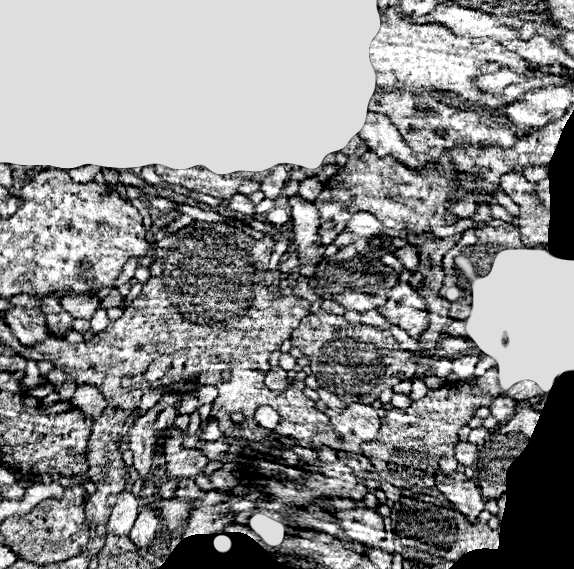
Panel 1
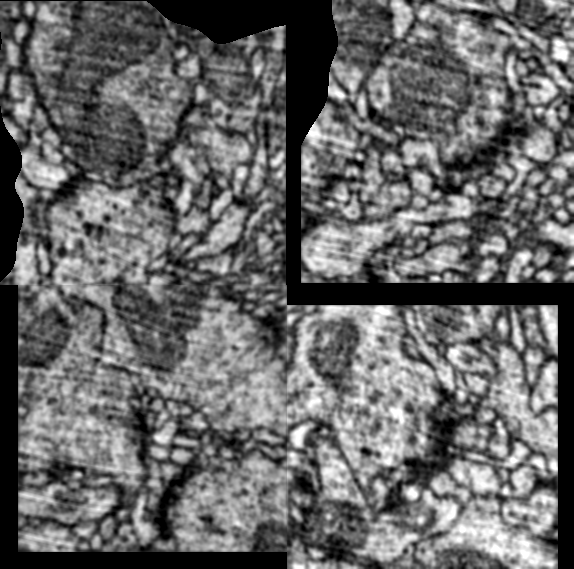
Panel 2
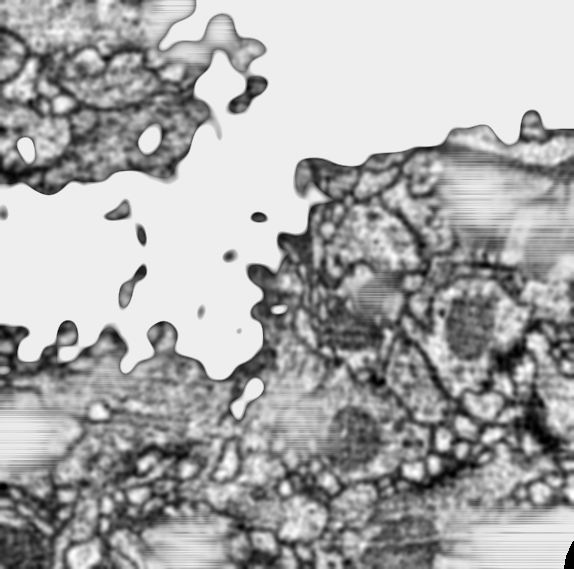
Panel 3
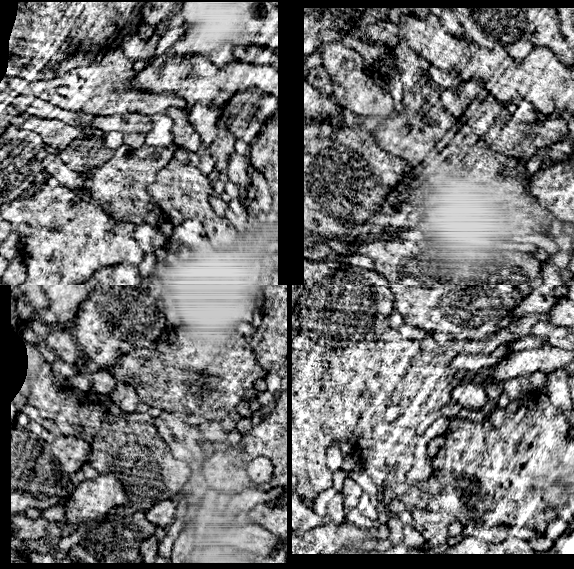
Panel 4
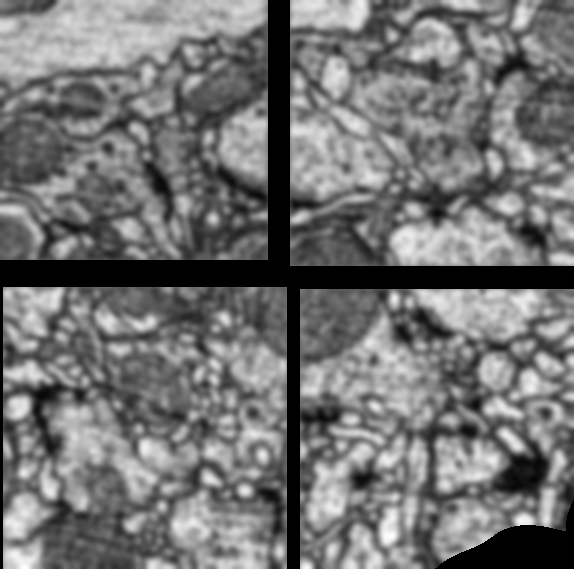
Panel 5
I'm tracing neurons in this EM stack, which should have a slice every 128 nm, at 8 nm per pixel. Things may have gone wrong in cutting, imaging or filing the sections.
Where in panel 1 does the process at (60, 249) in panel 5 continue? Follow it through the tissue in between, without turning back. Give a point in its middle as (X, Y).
(408, 258)

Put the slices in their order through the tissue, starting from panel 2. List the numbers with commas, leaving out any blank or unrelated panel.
2, 4, 3, 1, 5

